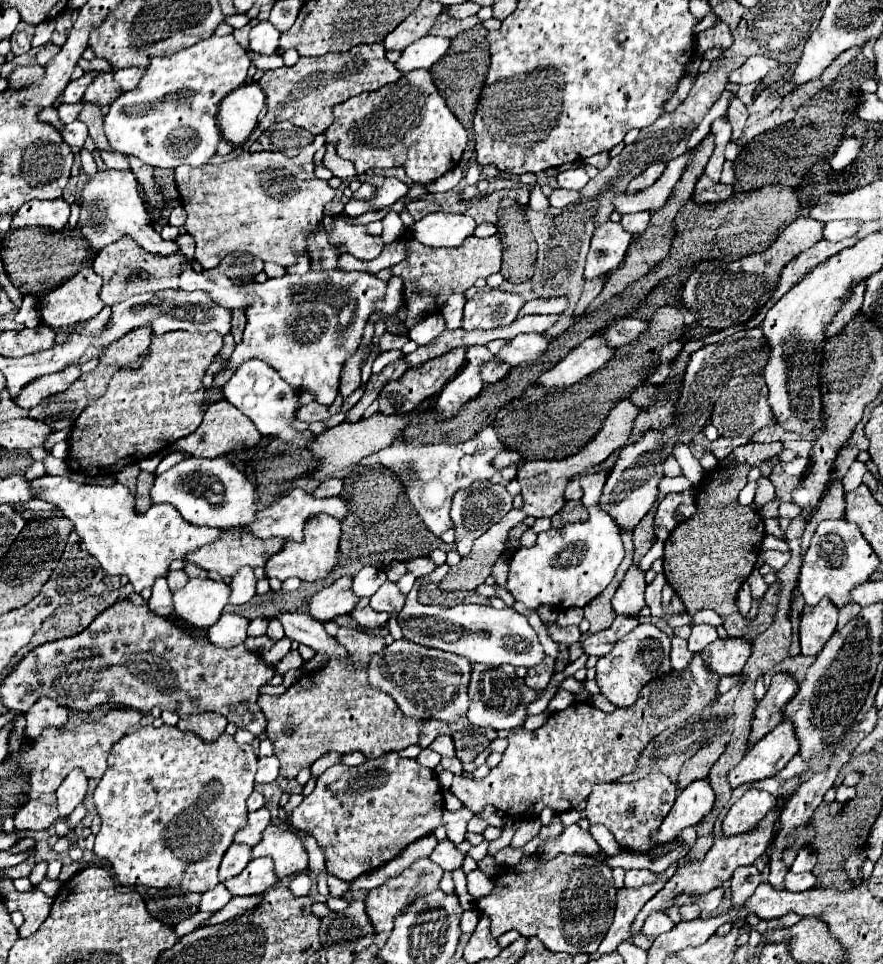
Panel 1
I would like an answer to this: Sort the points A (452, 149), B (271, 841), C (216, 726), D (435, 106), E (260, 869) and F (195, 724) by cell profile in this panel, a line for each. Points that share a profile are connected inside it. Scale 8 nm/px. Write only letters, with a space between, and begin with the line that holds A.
A D
B
C F
E

